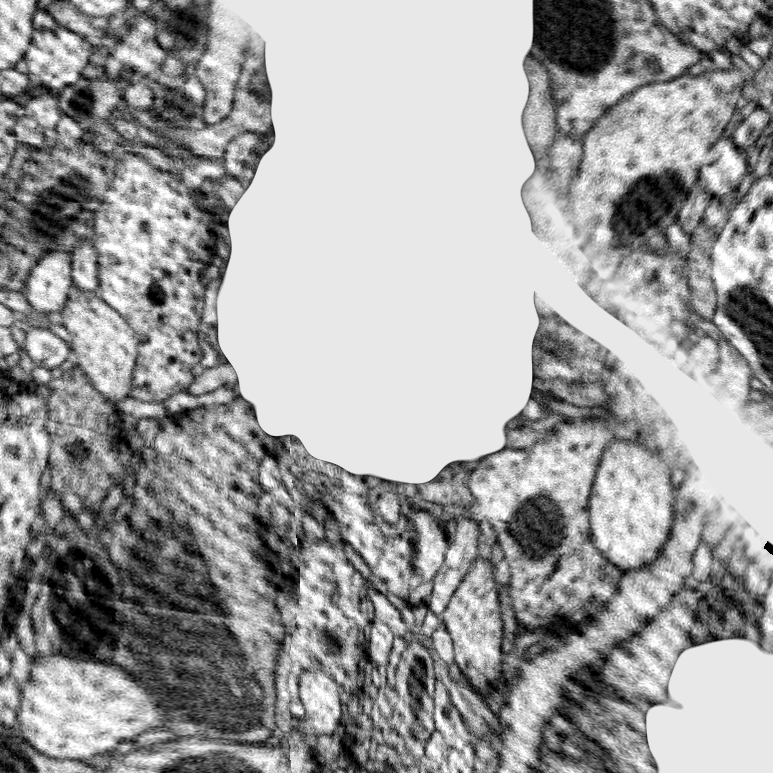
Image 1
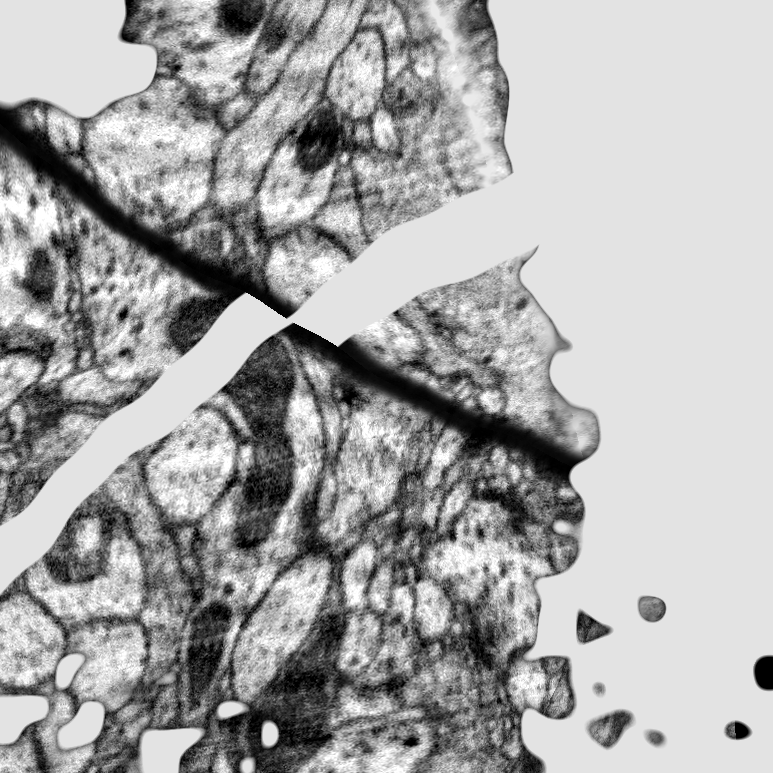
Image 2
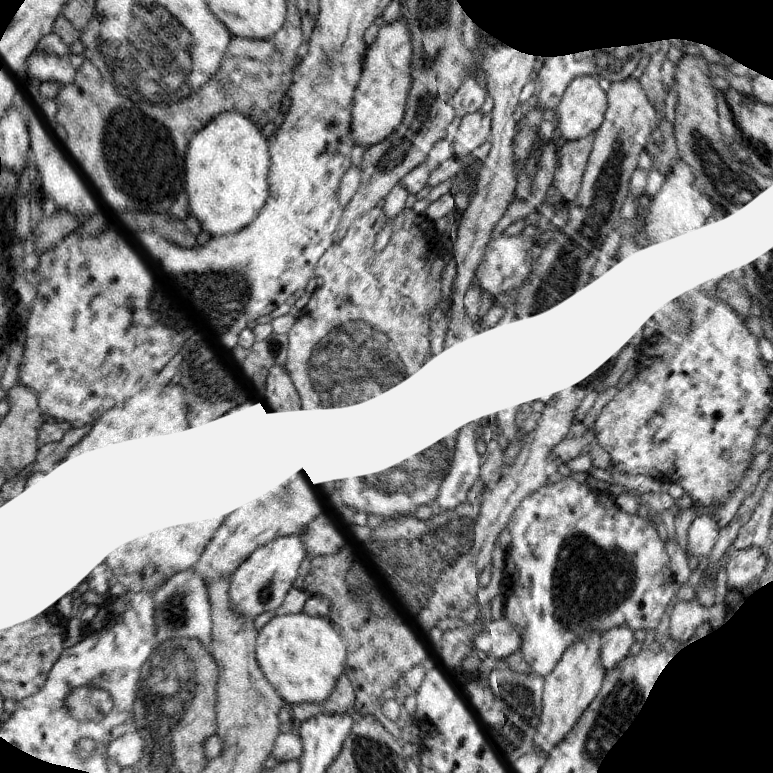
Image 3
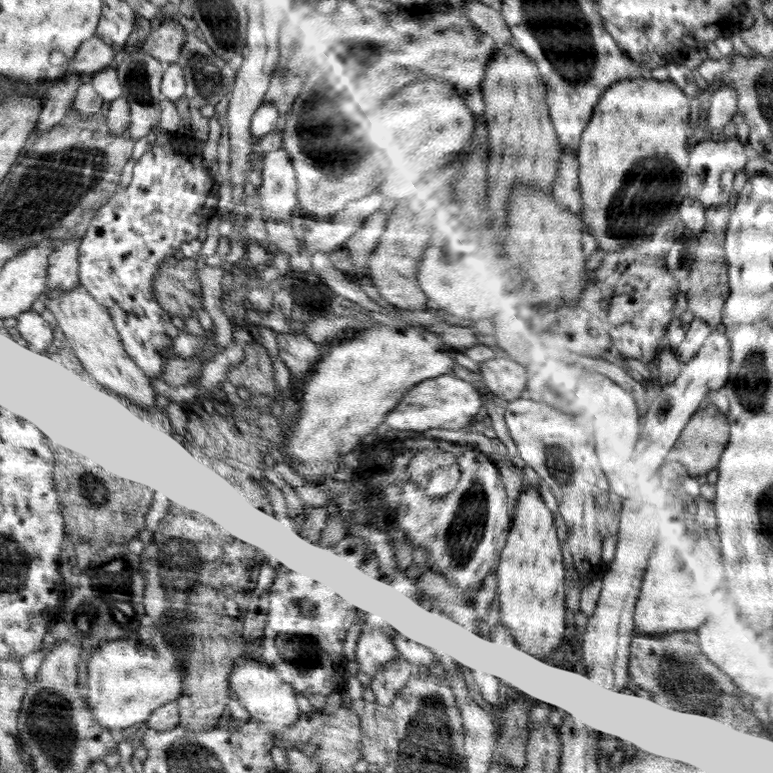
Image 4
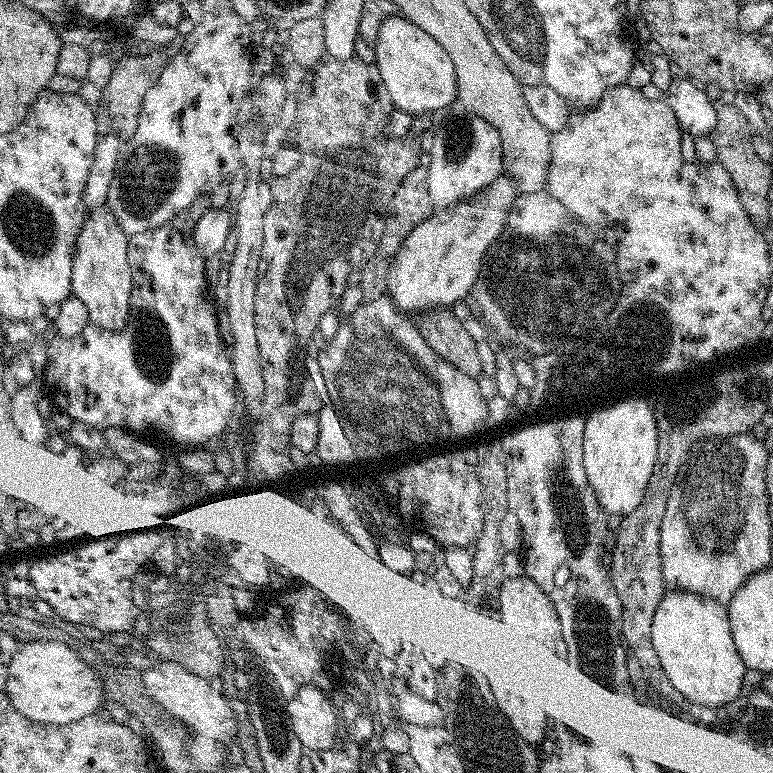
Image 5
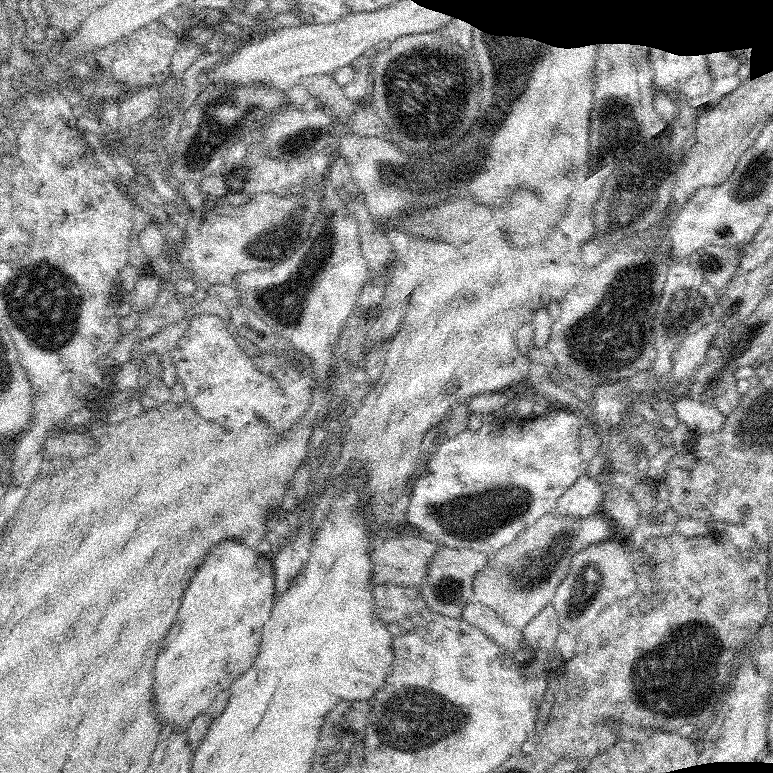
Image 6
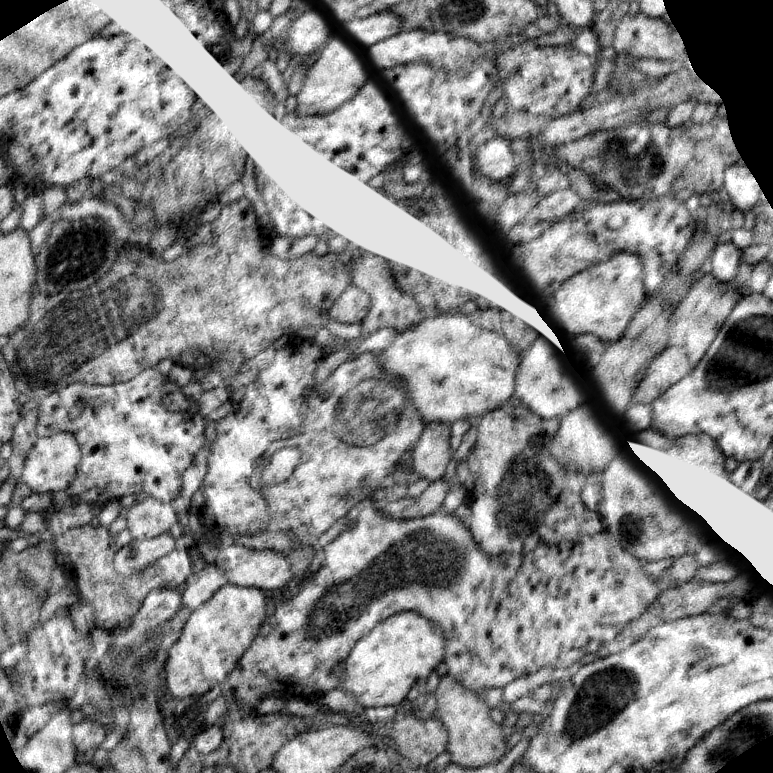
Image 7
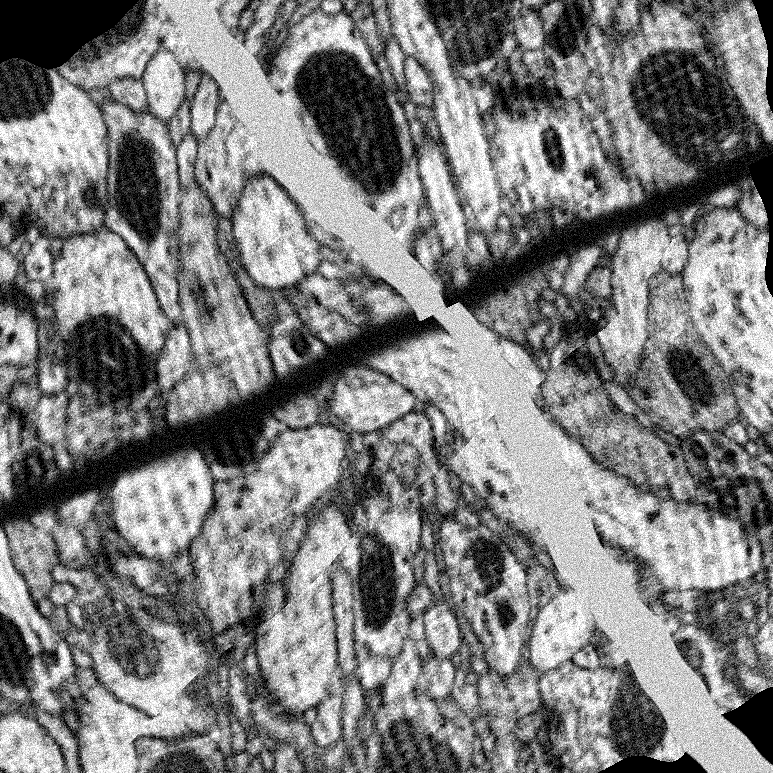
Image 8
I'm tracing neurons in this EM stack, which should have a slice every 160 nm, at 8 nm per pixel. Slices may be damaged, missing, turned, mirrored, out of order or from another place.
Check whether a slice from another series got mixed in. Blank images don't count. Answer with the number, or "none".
6

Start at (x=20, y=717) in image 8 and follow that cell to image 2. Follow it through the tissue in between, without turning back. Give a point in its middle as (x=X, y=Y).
(x=26, y=642)

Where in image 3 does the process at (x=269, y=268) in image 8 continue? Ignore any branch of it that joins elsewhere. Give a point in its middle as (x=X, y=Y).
(x=301, y=651)

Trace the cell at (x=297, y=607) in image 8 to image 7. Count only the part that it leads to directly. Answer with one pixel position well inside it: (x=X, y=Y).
(x=217, y=633)

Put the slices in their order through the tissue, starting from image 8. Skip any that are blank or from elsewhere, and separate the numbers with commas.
8, 4, 1, 7, 2, 5, 3

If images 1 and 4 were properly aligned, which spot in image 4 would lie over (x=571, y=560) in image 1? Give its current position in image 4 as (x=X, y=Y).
(x=595, y=505)

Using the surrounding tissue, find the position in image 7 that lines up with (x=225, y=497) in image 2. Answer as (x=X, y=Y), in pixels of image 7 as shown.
(x=340, y=660)

